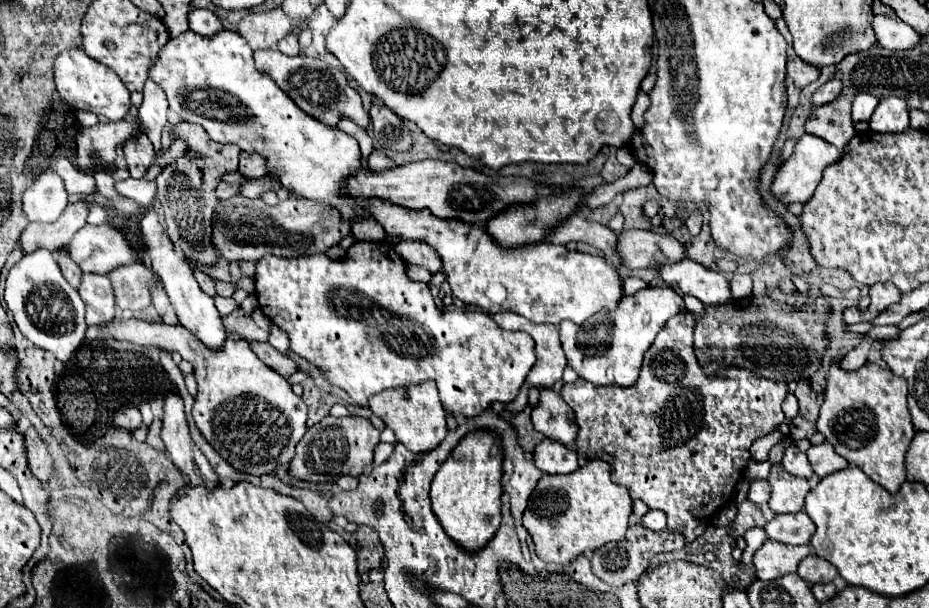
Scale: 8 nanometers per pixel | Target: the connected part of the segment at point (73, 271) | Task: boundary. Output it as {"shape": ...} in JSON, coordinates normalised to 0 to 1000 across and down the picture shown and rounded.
{"shape":[[[65,408],[65,411],[60,411],[58,418],[60,418],[60,431],[62,431],[62,438],[65,438],[69,457],[82,474],[84,464],[86,464],[86,451],[88,451],[88,444],[82,438],[82,431],[78,431],[78,424],[71,418],[71,411]]]}

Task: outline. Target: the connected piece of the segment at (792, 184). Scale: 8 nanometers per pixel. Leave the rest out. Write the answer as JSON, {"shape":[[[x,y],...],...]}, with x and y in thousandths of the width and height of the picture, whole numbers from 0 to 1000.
{"shape":[[[865,220],[857,237],[855,253],[840,273],[840,280],[835,286],[835,296],[831,303],[833,322],[848,332],[848,336],[853,336],[853,332],[870,332],[870,326],[874,326],[878,306],[883,303],[887,280],[893,270],[902,266],[902,263],[904,263],[904,250],[898,240],[891,240],[885,227],[878,227],[874,220]]]}

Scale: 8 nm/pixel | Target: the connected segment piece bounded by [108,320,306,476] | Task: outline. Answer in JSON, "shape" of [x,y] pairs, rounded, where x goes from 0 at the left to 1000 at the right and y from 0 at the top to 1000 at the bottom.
{"shape":[[[123,526],[116,533],[116,546],[127,559],[194,579],[194,586],[209,602],[213,628],[211,664],[207,671],[209,694],[230,740],[254,773],[273,783],[293,780],[299,766],[316,753],[316,737],[329,711],[329,664],[314,645],[306,618],[295,612],[271,579],[265,556],[243,553],[241,569],[228,576],[194,533],[181,536],[153,526]]]}

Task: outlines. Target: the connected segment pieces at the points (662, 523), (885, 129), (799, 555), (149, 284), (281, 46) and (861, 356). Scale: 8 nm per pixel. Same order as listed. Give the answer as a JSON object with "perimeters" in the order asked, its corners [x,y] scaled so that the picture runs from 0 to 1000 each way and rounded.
{"perimeters":[[[[700,839],[691,855],[691,865],[698,865],[700,872],[715,872],[717,868],[717,845],[713,839]]],[[[964,158],[949,161],[936,194],[936,211],[949,220],[977,214],[977,174],[973,174],[973,164]]],[[[825,888],[820,901],[812,911],[814,947],[818,954],[831,954],[848,941],[857,941],[861,921],[874,908],[872,898],[848,898],[840,891]]],[[[151,431],[123,444],[118,461],[125,480],[125,493],[127,493],[125,500],[131,510],[157,507],[164,497],[164,474],[170,467],[170,461],[166,457],[166,447]]],[[[316,46],[312,56],[308,56],[301,69],[299,69],[299,82],[308,92],[321,92],[323,89],[323,79],[321,79],[321,59],[323,59],[325,46]]],[[[930,559],[926,569],[921,569],[919,576],[915,576],[911,582],[911,589],[906,592],[906,605],[909,609],[921,609],[921,605],[926,605],[932,595],[932,589],[934,589],[936,569],[939,569],[939,559]]]]}

